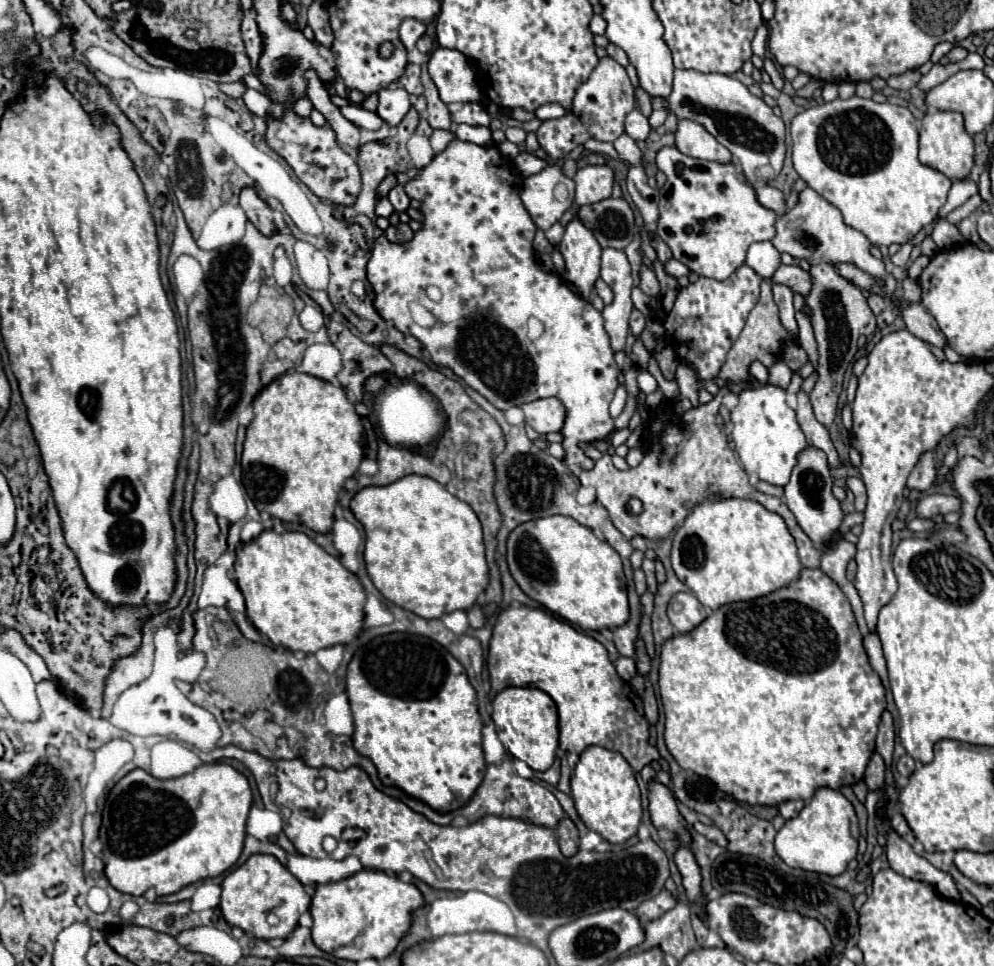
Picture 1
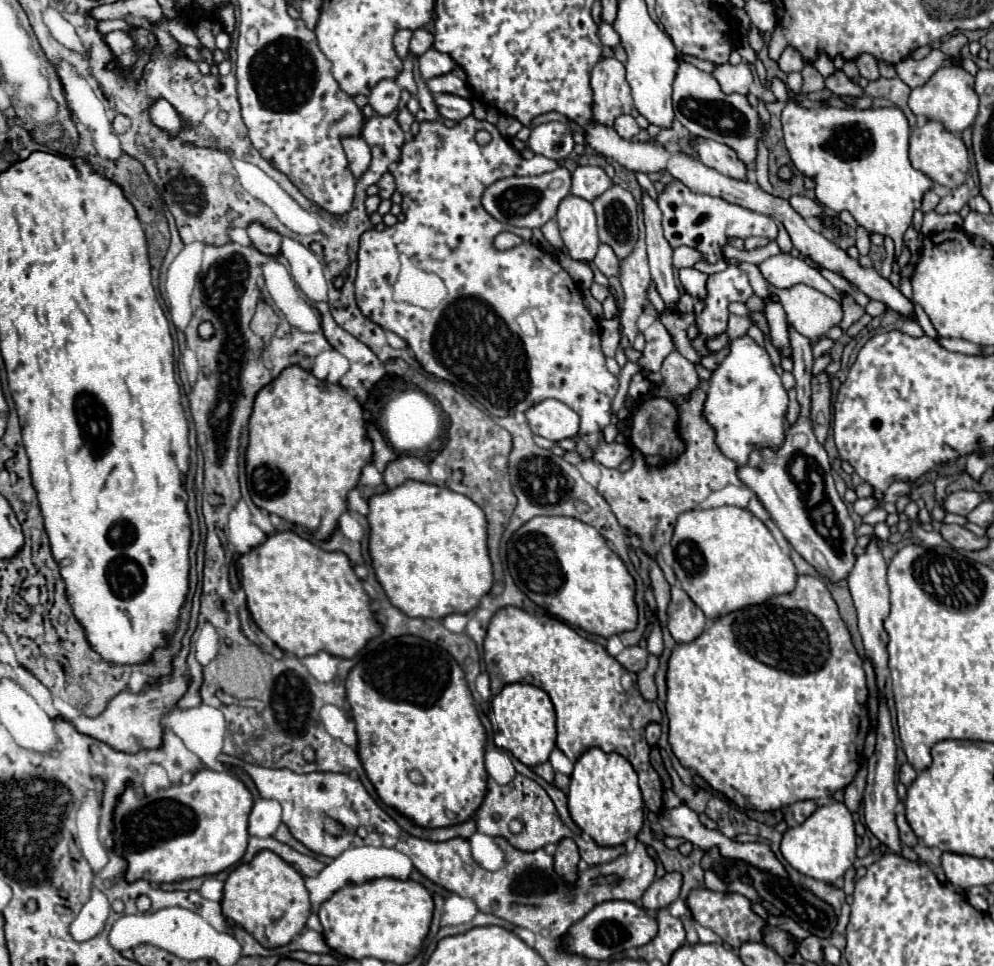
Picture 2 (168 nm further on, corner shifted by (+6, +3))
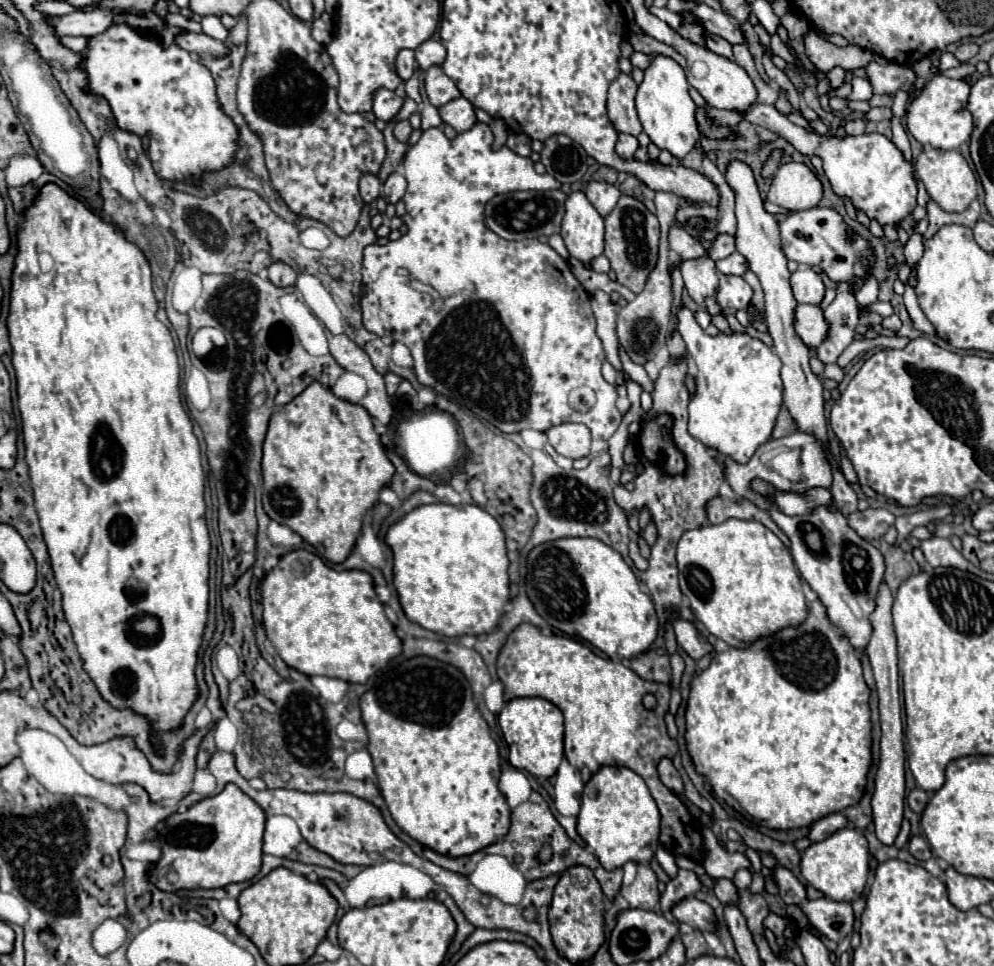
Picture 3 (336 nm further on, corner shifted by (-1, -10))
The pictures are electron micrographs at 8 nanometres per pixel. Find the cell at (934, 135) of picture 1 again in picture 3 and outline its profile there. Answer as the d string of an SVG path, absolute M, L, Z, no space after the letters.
M925 147L913 165L915 165L917 179L923 181L927 193L931 195L935 203L941 205L941 209L959 213L959 211L965 211L969 203L977 197L975 175L959 151L943 151L935 147Z

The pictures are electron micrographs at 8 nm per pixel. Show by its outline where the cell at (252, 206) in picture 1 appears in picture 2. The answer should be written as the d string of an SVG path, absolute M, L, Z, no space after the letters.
M250 224L248 226L248 236L254 244L254 248L266 256L276 256L282 246L282 236L264 228L262 224Z

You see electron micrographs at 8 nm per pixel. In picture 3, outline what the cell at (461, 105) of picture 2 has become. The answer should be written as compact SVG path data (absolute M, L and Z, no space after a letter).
M465 97L453 99L453 101L449 101L447 105L439 107L439 113L441 113L443 123L451 125L457 133L463 133L463 131L471 129L471 127L477 123L473 105L471 105Z

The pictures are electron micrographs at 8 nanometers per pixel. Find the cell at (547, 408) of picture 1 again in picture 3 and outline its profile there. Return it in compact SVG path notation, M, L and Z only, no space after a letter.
M561 423L545 431L545 435L559 455L565 455L571 459L581 459L589 455L591 433L581 423Z

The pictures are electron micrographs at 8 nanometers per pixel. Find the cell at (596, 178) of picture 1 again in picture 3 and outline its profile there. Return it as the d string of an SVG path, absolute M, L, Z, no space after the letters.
M589 181L585 195L591 201L591 205L599 211L599 215L603 215L603 217L617 205L617 201L621 197L619 189L605 181Z

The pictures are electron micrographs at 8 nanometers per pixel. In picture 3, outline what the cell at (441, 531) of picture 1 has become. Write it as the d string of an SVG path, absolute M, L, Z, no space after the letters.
M433 503L433 505L419 505L411 513L403 515L397 523L393 523L385 535L385 543L393 551L393 585L399 595L399 603L407 615L409 621L421 625L423 629L447 635L447 637L459 637L459 635L479 635L479 633L491 633L499 617L503 615L503 605L509 601L509 559L507 559L507 549L505 549L505 535L501 531L501 525L481 507L477 505L445 505L445 503Z

